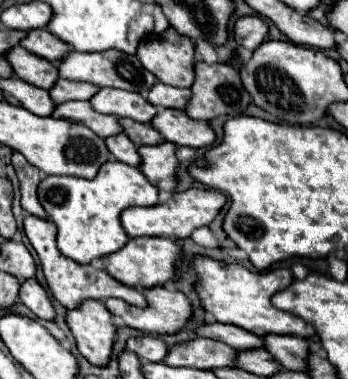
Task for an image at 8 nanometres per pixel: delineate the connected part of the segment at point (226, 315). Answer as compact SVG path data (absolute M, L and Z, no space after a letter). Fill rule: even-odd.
M193 256L191 268L197 276L195 290L201 300L205 312L213 314L217 322L229 322L241 326L257 336L263 334L293 334L301 338L313 336L313 326L305 324L299 316L283 312L271 304L271 296L283 288L287 288L293 280L289 268L275 268L265 272L251 272L241 264L227 264L221 260L213 260L209 256Z

